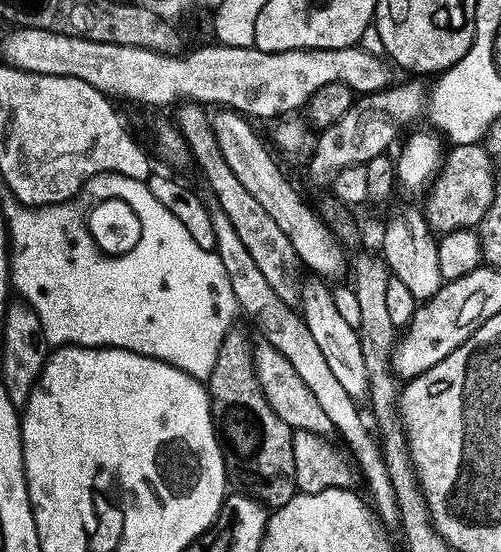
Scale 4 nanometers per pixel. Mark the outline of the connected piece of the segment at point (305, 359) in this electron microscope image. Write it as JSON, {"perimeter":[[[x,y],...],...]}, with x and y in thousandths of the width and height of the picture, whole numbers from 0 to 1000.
{"perimeter":[[[415,346],[405,351],[409,379],[417,382],[423,397],[423,415],[427,429],[427,455],[447,480],[449,495],[457,498],[457,511],[463,514],[467,542],[481,565],[499,567],[511,574],[515,592],[527,607],[525,616],[547,629],[569,650],[591,668],[599,687],[623,716],[637,725],[639,737],[647,743],[647,752],[661,761],[669,783],[705,810],[703,824],[719,846],[719,853],[735,879],[743,897],[743,915],[756,940],[756,946],[792,964],[800,957],[796,940],[796,915],[790,911],[788,884],[782,882],[780,862],[774,861],[770,830],[760,810],[743,792],[731,774],[711,734],[709,721],[699,719],[687,701],[671,688],[671,679],[657,670],[655,658],[647,643],[639,638],[639,629],[631,623],[631,614],[615,600],[615,592],[601,574],[601,569],[577,549],[571,547],[547,527],[535,505],[519,493],[519,484],[511,482],[511,473],[497,460],[487,440],[479,438],[479,429],[471,424],[471,415],[463,409],[461,397],[449,388],[435,357],[427,348]]]}

